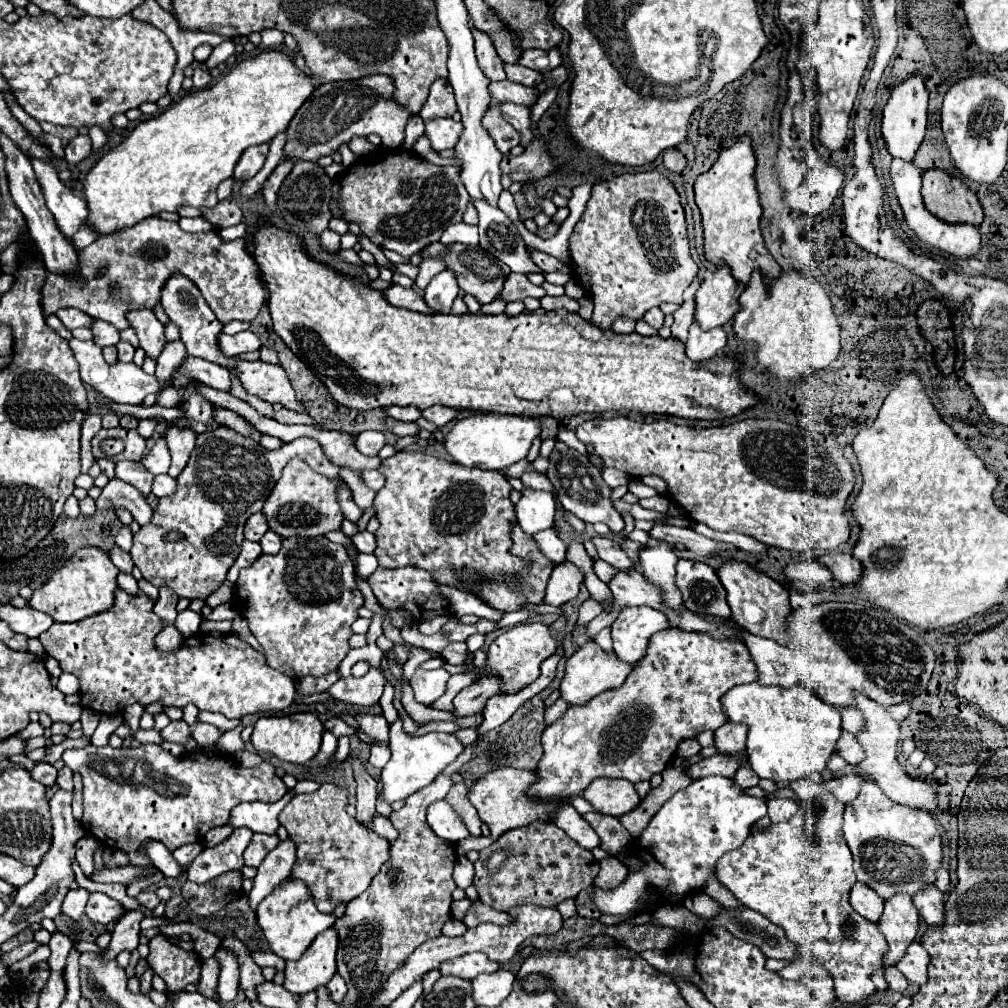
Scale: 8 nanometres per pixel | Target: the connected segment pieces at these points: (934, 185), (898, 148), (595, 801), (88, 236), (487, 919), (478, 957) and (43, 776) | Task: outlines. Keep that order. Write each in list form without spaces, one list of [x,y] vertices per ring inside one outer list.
[[[925,171],[921,195],[927,211],[945,223],[967,223],[979,227],[983,221],[977,195],[969,191],[959,177],[951,177],[945,171]]]
[[[909,77],[905,83],[893,89],[881,119],[881,135],[885,147],[893,159],[913,161],[915,153],[923,141],[927,125],[927,89],[923,85],[923,77]]]
[[[595,779],[585,791],[583,797],[593,805],[597,813],[621,817],[623,813],[635,809],[639,805],[639,795],[635,787],[627,779]]]
[[[83,227],[83,231],[79,231],[73,239],[73,245],[77,249],[85,249],[87,245],[91,245],[97,237],[101,237],[101,233],[97,229],[91,229],[91,227]]]
[[[477,901],[477,903],[471,905],[471,909],[469,909],[469,913],[465,915],[463,923],[465,923],[467,927],[477,927],[477,925],[481,925],[481,923],[493,923],[493,925],[505,927],[505,925],[511,925],[511,923],[513,923],[513,917],[507,915],[507,913],[499,913],[499,911],[491,909],[491,907],[483,905],[481,901]]]
[[[475,953],[475,955],[461,955],[449,961],[443,961],[439,965],[439,971],[443,977],[447,975],[455,975],[461,979],[473,979],[475,975],[481,973],[495,973],[499,969],[499,965],[495,965],[491,959],[487,959],[487,955],[483,953]]]
[[[43,761],[35,763],[33,769],[29,769],[29,773],[31,773],[31,777],[35,781],[39,781],[39,783],[43,783],[47,787],[51,787],[55,783],[55,777],[57,777],[57,769],[51,763],[43,763]]]

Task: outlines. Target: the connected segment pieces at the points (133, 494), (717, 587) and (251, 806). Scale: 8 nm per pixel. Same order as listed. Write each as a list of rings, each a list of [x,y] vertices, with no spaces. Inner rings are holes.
[[[111,479],[103,487],[101,497],[97,499],[97,509],[127,509],[141,525],[149,523],[153,517],[153,509],[139,489],[131,483],[123,483],[121,479]]]
[[[681,559],[675,583],[679,583],[679,589],[683,591],[683,601],[687,603],[689,611],[731,617],[731,609],[725,601],[725,589],[717,573],[709,565]]]
[[[289,790],[283,798],[275,803],[241,803],[231,811],[229,825],[231,827],[249,827],[255,833],[275,834],[280,826],[278,817],[284,807],[294,797]]]

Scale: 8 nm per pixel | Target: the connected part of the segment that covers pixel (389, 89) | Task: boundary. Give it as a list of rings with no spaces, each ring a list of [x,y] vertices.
[[[367,75],[357,81],[331,81],[319,85],[311,101],[307,101],[291,119],[287,127],[287,141],[283,147],[283,159],[317,163],[321,157],[339,153],[339,147],[353,137],[379,135],[383,145],[397,149],[405,137],[405,123],[413,113],[393,99],[395,81],[389,75]]]

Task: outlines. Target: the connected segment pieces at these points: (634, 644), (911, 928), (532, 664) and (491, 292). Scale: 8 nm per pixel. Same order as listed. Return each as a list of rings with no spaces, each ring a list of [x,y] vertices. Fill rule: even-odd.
[[[623,607],[619,621],[613,623],[613,649],[619,661],[639,661],[645,655],[647,641],[669,625],[667,617],[653,607]]]
[[[897,893],[891,899],[885,899],[883,915],[877,925],[889,943],[885,965],[895,965],[917,937],[919,913],[911,903],[911,895]]]
[[[521,623],[503,635],[499,635],[487,651],[487,667],[483,673],[497,673],[503,677],[503,693],[515,693],[539,677],[539,665],[543,659],[555,653],[555,641],[549,637],[543,623]]]
[[[439,241],[427,245],[423,251],[419,251],[419,255],[423,259],[435,259],[441,257],[445,261],[445,267],[451,269],[455,273],[457,285],[473,295],[479,303],[491,303],[495,299],[495,295],[499,295],[501,287],[503,287],[503,279],[511,273],[511,269],[505,263],[499,263],[491,253],[487,253],[483,247],[479,245],[463,245],[463,243],[453,243],[453,245],[443,245]]]

